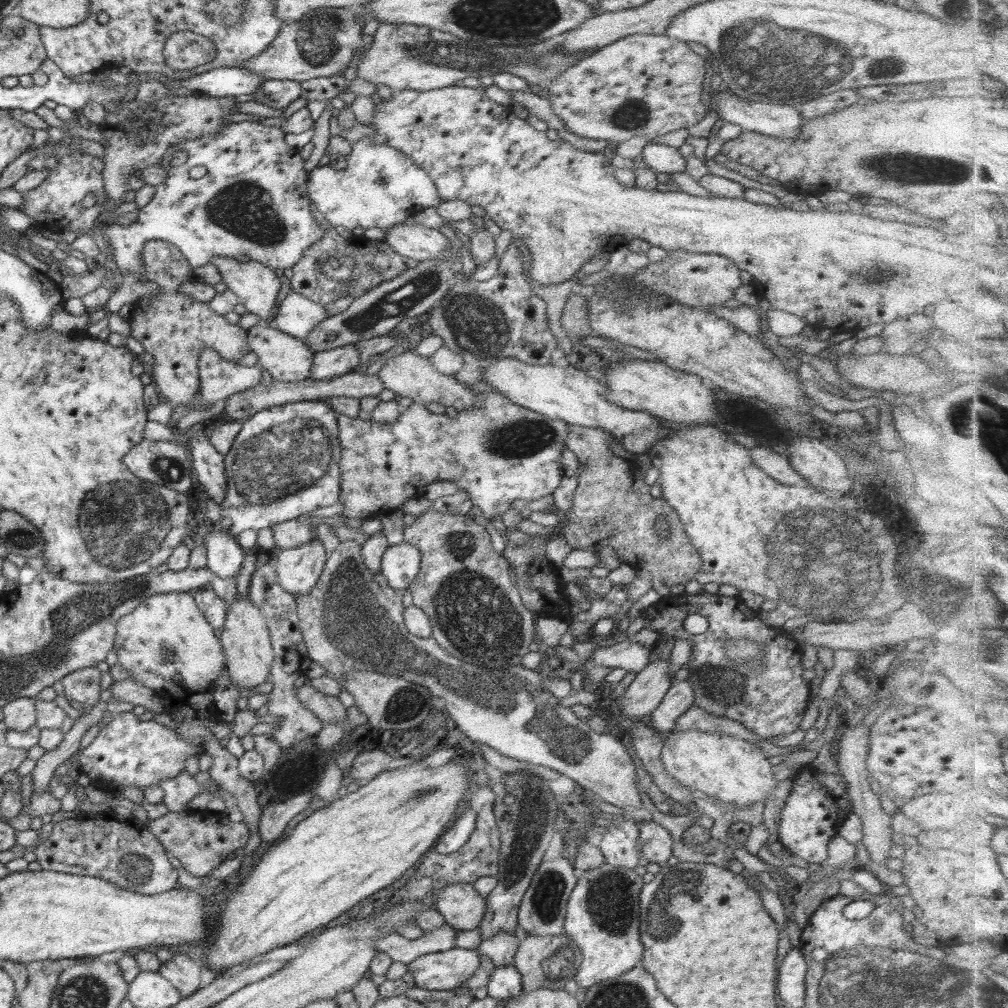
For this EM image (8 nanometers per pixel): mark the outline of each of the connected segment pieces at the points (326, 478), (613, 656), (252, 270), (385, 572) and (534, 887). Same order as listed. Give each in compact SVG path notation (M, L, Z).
M318 399L268 407L244 420L230 450L223 455L227 488L220 505L221 519L214 528L216 532L237 538L244 530L259 531L286 520L308 518L312 511L339 502L341 446L337 415Z
M625 639L593 651L589 666L598 665L639 673L651 661L650 650L636 640Z
M216 257L210 259L210 264L213 264L222 277L222 282L230 289L238 298L239 303L243 304L248 312L257 314L261 319L264 319L268 324L277 315L279 309L278 291L280 290L280 278L275 272L256 261L242 262L239 259Z
M403 541L396 546L388 546L386 554L382 556L381 573L393 589L404 592L418 574L420 563L420 552Z
M565 857L545 861L536 869L531 883L519 902L517 912L518 924L527 932L536 936L550 936L564 933L564 921L567 913L567 902L573 891L577 878L574 866Z

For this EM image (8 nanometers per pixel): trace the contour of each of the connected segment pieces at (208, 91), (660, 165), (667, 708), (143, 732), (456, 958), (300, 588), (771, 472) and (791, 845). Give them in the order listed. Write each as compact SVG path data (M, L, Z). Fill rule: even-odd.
M219 67L182 81L184 81L183 87L196 94L235 97L240 94L253 94L261 87L263 80L262 76L250 74L240 67Z
M647 142L641 152L647 165L655 172L668 175L686 171L686 159L675 147Z
M673 678L672 681L662 702L650 714L654 729L663 737L670 732L677 732L676 719L695 699L695 692L688 678L679 681Z
M132 711L114 714L112 721L100 729L94 741L80 753L81 769L88 774L91 784L102 780L102 786L110 782L112 786L134 786L142 789L152 784L160 784L165 778L172 778L184 771L186 759L196 754L193 747L174 729L151 720L140 720Z
M457 948L420 956L407 965L414 985L428 991L455 990L465 986L466 980L480 968L479 950Z
M318 540L300 548L282 550L275 570L279 585L294 596L311 593L326 560L326 550Z
M762 446L752 447L748 450L752 460L756 462L756 466L762 468L770 478L774 478L777 482L787 486L810 486L794 468L791 468L789 460L784 456L772 452L770 448L762 448Z
M810 765L802 766L794 775L793 788L780 812L778 840L793 856L804 858L812 867L819 869L828 856L830 839L853 809L847 784L842 775L825 774Z

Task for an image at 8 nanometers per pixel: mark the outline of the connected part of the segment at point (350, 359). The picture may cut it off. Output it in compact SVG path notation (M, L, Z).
M355 344L317 351L313 356L310 378L333 380L348 378L353 368L362 362Z

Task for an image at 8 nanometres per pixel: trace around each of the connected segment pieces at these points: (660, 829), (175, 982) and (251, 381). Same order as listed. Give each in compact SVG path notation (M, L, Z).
M654 821L640 824L639 839L641 856L649 862L666 862L673 856L673 838L666 827Z
M175 953L174 957L160 966L158 973L179 991L180 996L188 998L200 990L201 964L194 962L185 953Z
M204 348L199 354L199 393L197 398L203 404L214 404L218 400L242 392L260 384L260 366L242 366L220 356L211 348Z

